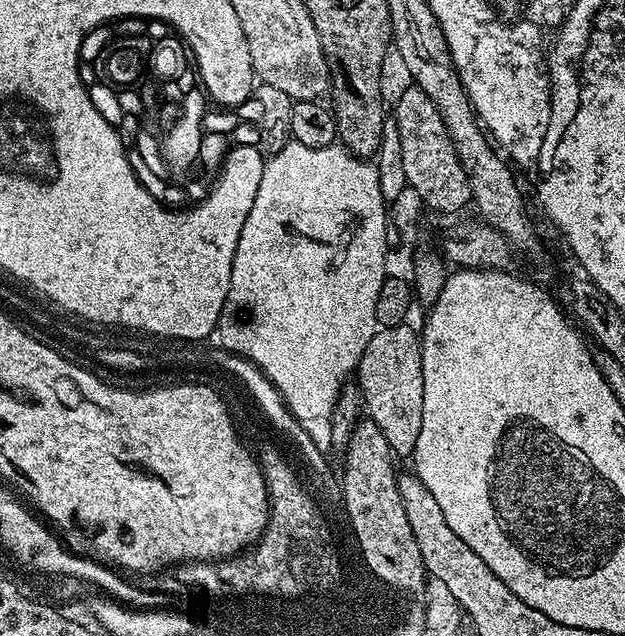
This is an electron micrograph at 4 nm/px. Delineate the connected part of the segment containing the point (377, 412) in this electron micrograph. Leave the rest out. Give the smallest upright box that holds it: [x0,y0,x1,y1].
[355,322,423,458]

